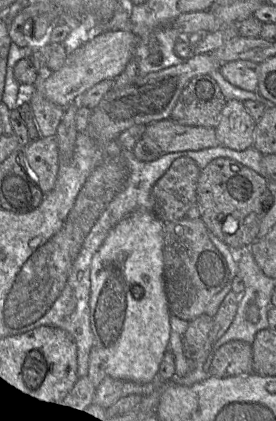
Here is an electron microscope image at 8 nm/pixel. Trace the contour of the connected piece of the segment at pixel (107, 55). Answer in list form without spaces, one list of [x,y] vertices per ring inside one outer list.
[[[115,30],[97,34],[68,54],[65,64],[57,71],[45,74],[34,83],[34,88],[49,101],[66,108],[88,89],[103,80],[115,80],[131,60],[138,38],[131,31]]]

